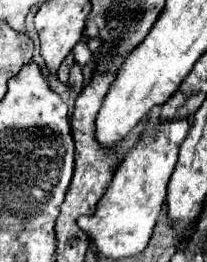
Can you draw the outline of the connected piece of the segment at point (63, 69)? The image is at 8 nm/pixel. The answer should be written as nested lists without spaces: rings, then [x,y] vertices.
[[[69,54],[69,56],[61,62],[61,66],[59,66],[59,70],[57,70],[57,78],[59,78],[61,84],[67,84],[67,80],[69,80],[69,68],[73,66],[73,62],[75,62],[73,54]]]

